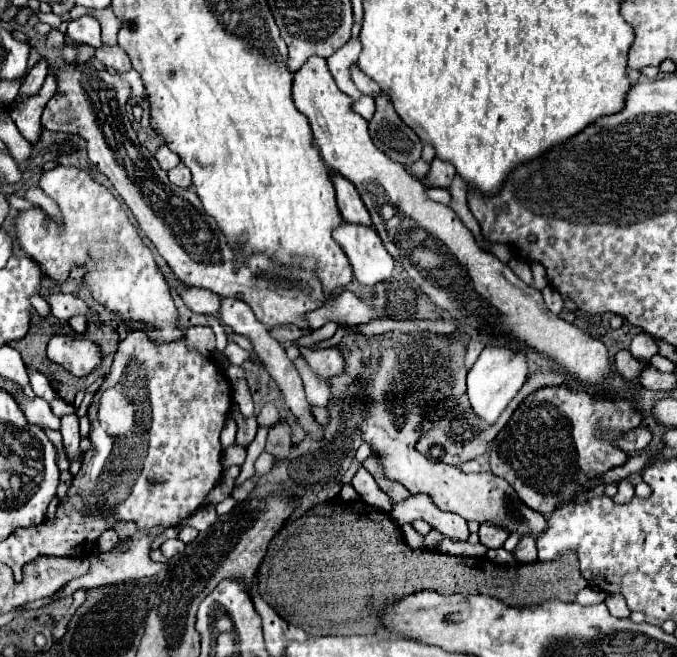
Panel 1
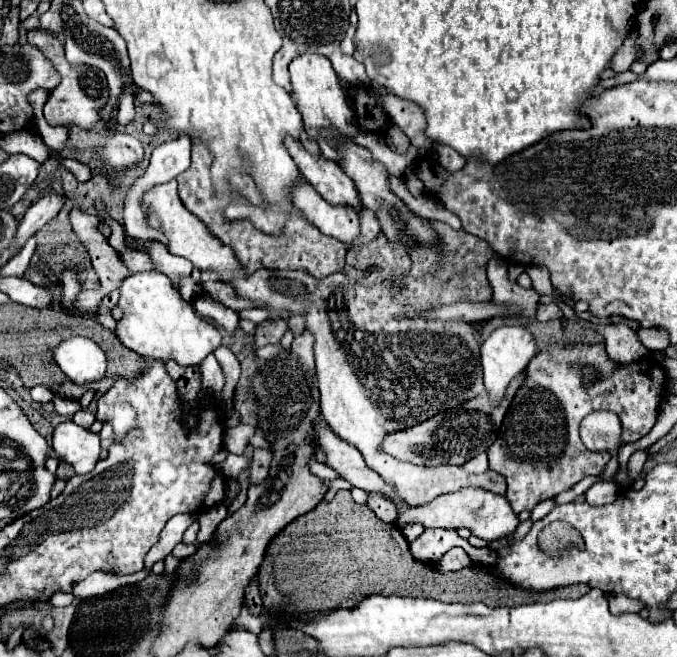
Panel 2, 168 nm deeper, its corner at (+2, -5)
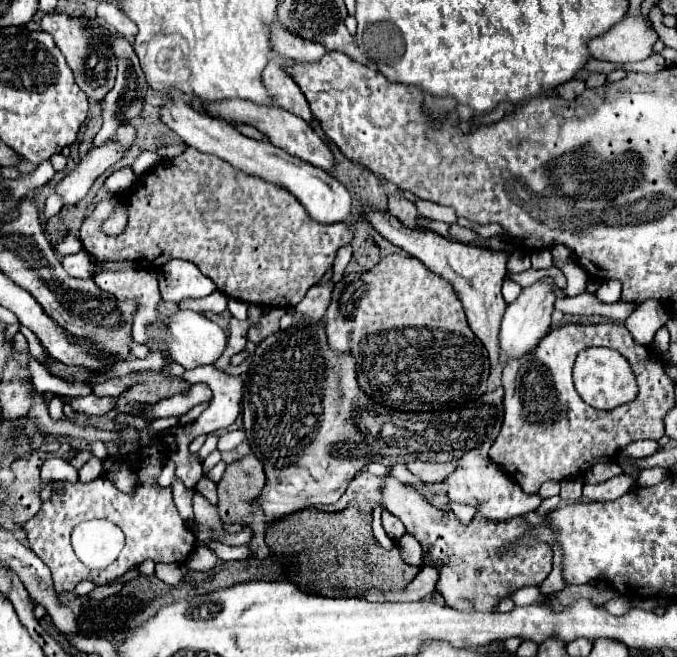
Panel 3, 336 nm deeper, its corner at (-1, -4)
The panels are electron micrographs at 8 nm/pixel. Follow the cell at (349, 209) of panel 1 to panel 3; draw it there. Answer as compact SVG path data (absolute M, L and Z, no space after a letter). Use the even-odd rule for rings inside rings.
M234 98L230 102L202 102L202 106L210 118L220 118L220 120L226 120L228 124L248 124L248 126L258 128L262 134L266 134L270 138L270 142L274 146L286 150L288 154L292 154L312 166L318 166L326 172L330 172L334 168L332 152L322 142L322 138L312 130L312 126L308 122L304 122L302 118L298 118L278 106L258 106L254 102L242 102L240 98Z

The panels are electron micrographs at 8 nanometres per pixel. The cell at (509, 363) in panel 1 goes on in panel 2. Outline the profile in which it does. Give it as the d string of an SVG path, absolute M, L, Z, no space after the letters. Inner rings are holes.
M503 325L487 337L487 341L481 345L481 369L483 369L483 387L493 405L501 403L509 383L521 373L525 373L533 357L535 357L535 339L523 325Z

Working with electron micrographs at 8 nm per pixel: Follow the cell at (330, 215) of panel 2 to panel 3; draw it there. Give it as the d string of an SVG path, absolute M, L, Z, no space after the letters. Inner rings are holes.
M168 100L160 108L160 120L170 130L174 130L188 146L192 146L200 152L206 152L206 154L214 154L214 156L226 160L228 164L232 164L234 168L238 168L242 172L248 172L248 174L258 176L266 182L272 182L272 184L286 188L288 192L292 192L302 202L302 206L308 210L308 214L314 220L318 220L322 224L324 222L334 224L334 222L350 220L352 200L350 200L348 190L344 188L342 182L338 182L334 176L326 174L324 170L318 170L316 166L310 166L308 162L302 162L298 158L286 154L282 148L276 148L270 142L258 142L258 140L246 138L234 126L196 112L184 100Z

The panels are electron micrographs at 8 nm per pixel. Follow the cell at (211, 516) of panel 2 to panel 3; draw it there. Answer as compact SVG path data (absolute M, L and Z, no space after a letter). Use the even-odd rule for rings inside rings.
M194 550L188 558L188 568L196 572L212 572L218 564L218 556L212 550Z

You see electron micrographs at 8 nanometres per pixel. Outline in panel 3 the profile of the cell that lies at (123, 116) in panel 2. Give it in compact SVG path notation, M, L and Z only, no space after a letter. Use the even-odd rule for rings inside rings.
M126 122L116 130L114 138L116 138L116 144L104 144L104 146L92 148L80 160L80 164L72 172L68 172L68 176L58 184L56 190L64 198L64 206L72 206L78 200L82 200L90 190L90 186L94 184L94 180L102 172L112 168L120 158L124 158L124 154L130 150L136 138L136 128Z

